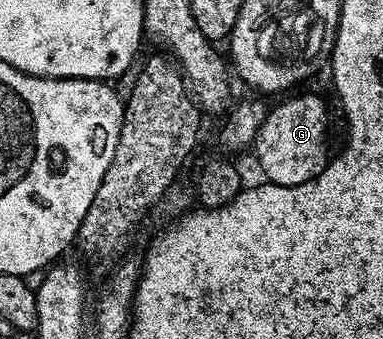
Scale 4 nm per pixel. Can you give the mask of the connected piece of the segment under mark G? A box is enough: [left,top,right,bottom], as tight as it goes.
[253,94,329,186]

